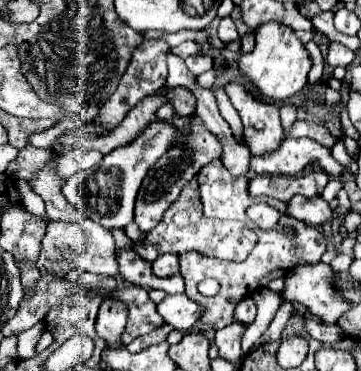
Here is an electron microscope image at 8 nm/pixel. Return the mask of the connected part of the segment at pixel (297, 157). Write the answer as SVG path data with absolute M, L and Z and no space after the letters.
M285 138L275 154L251 160L251 170L257 174L285 174L297 176L307 164L317 164L329 176L340 176L343 166L333 158L331 148L313 142L311 138Z

